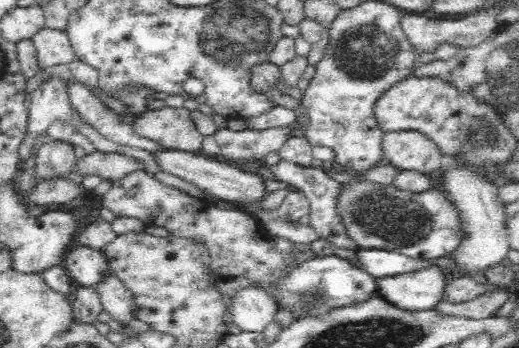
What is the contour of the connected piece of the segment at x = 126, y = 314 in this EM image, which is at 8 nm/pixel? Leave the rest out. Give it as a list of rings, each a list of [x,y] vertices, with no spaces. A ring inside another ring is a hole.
[[[112,273],[99,285],[95,285],[102,308],[117,320],[126,330],[128,323],[135,318],[134,297],[126,285]]]

